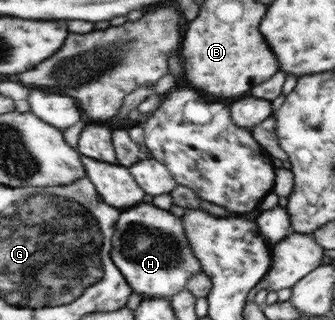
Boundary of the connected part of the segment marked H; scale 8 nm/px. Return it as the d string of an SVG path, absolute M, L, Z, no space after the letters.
M152 203L136 205L120 215L113 238L112 260L125 275L133 292L142 299L170 299L188 289L188 282L194 274L203 272L182 220L183 217L174 216Z

